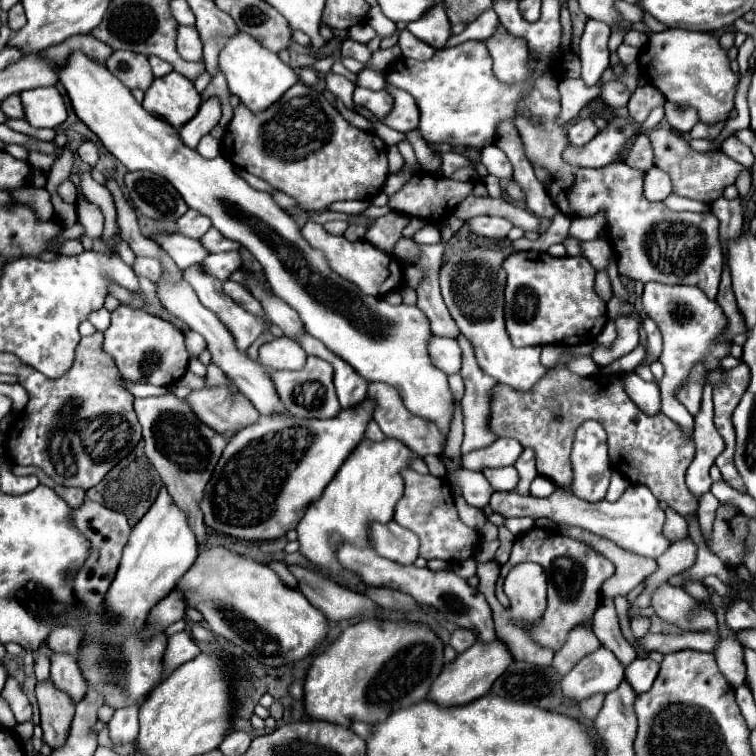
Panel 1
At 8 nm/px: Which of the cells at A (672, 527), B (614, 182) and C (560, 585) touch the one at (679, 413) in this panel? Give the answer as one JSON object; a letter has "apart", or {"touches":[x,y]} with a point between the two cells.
{"A":"apart","B":{"touches":[683,284]},"C":"apart"}

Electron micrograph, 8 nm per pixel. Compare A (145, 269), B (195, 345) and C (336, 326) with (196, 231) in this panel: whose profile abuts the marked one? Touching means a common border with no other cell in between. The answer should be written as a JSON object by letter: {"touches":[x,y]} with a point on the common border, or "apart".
{"A":"apart","B":"apart","C":{"touches":[202,214]}}

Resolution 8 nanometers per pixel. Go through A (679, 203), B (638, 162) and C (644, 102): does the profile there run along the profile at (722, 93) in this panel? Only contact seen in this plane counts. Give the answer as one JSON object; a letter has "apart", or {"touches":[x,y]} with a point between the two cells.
{"A":"apart","B":"apart","C":{"touches":[658,90]}}

